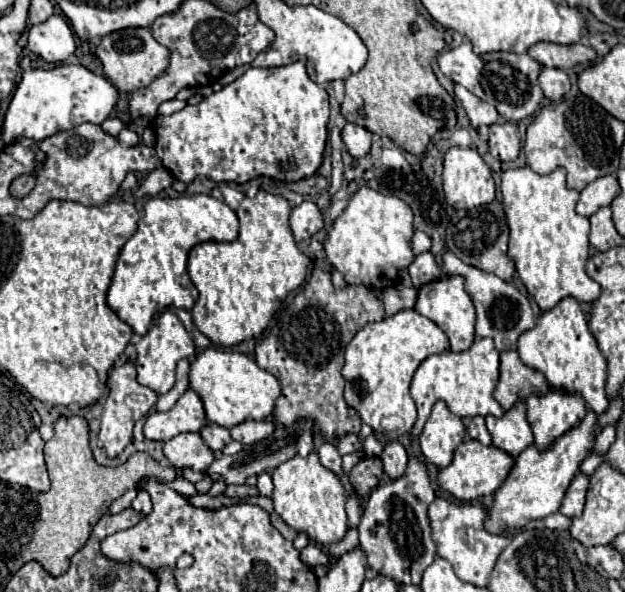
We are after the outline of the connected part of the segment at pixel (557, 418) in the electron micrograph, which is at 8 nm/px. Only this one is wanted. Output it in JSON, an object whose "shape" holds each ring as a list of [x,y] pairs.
{"shape":[[[549,389],[545,397],[531,395],[525,401],[527,421],[535,435],[535,447],[545,451],[561,435],[577,427],[587,415],[585,401],[579,395],[559,393]]]}

